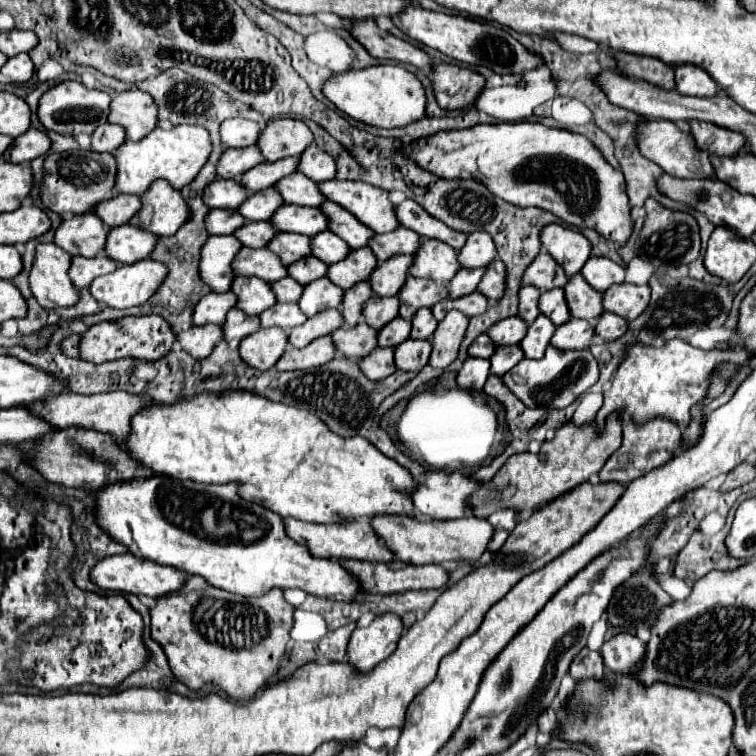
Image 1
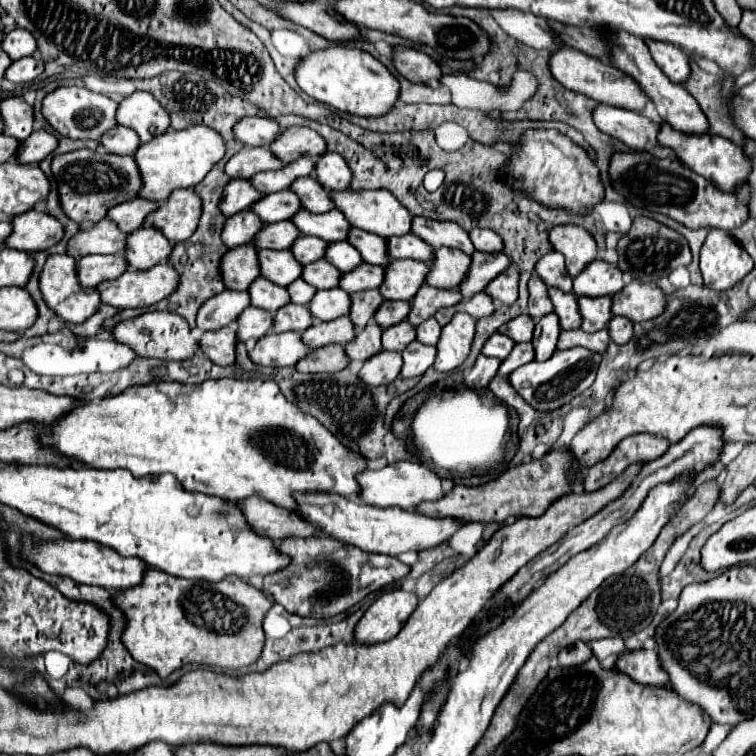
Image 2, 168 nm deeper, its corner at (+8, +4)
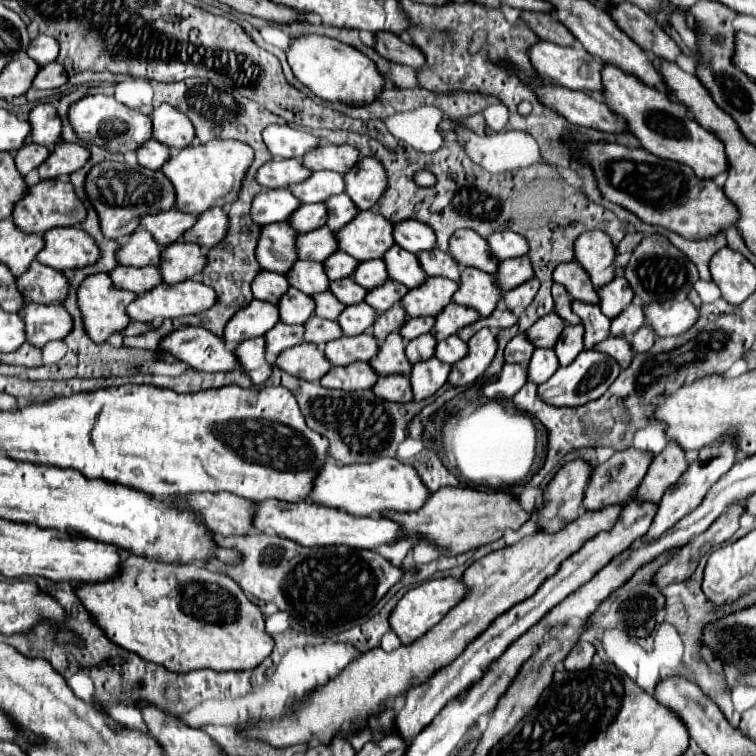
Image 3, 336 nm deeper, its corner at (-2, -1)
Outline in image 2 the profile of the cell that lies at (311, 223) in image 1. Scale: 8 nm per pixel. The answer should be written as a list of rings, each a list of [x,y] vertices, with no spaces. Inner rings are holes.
[[[338,208],[330,210],[328,214],[312,214],[308,210],[300,210],[300,214],[296,214],[296,218],[292,220],[296,222],[296,226],[300,226],[302,234],[318,236],[326,242],[348,240],[348,232],[352,228]]]

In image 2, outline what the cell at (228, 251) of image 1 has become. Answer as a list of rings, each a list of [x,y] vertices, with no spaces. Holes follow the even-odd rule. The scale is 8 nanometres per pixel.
[[[240,246],[240,250],[230,250],[220,262],[224,274],[224,284],[232,290],[248,290],[250,284],[260,278],[258,250],[254,246]]]

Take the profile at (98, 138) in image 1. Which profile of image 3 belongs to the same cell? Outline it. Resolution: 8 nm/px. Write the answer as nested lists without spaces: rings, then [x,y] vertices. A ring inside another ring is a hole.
[[[152,139],[150,143],[144,143],[142,147],[138,147],[136,157],[142,167],[160,169],[162,163],[168,159],[168,149],[162,143],[158,143],[156,139]]]

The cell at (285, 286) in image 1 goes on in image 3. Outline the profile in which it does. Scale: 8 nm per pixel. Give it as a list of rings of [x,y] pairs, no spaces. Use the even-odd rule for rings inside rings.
[[[324,291],[322,295],[312,295],[312,299],[314,299],[314,303],[316,303],[314,315],[324,317],[324,319],[336,321],[338,315],[340,315],[340,311],[344,309],[344,305],[342,305],[338,299],[334,299],[334,295],[332,295],[330,291]]]

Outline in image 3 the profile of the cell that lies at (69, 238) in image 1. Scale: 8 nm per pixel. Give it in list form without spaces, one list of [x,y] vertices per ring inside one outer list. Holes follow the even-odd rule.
[[[138,229],[134,231],[134,235],[128,237],[126,243],[122,243],[116,249],[116,259],[120,265],[134,265],[134,267],[158,265],[160,247],[146,229]]]

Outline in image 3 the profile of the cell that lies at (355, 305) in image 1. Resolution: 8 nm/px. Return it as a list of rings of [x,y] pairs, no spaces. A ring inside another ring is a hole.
[[[390,307],[390,311],[384,311],[378,315],[378,319],[372,327],[372,335],[382,345],[386,335],[392,331],[398,331],[404,325],[404,321],[406,321],[406,311],[402,307]]]

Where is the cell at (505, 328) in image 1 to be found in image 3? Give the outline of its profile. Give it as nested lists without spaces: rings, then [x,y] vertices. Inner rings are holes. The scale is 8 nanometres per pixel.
[[[550,313],[550,315],[538,319],[538,321],[526,331],[526,335],[528,335],[528,339],[530,339],[536,347],[554,347],[556,339],[558,339],[560,333],[562,333],[562,327],[564,327],[562,319],[560,319],[556,313]]]

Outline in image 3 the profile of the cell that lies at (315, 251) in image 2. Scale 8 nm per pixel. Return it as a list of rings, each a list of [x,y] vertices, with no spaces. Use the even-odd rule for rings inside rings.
[[[334,251],[334,255],[330,255],[330,259],[326,259],[322,263],[326,267],[326,275],[330,281],[334,279],[342,279],[342,277],[350,277],[354,267],[358,265],[358,261],[350,255],[346,255],[344,251]]]

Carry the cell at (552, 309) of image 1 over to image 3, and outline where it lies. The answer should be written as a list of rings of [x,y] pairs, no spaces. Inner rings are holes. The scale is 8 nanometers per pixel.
[[[572,301],[572,311],[582,319],[586,347],[594,347],[598,341],[608,337],[610,319],[606,319],[606,315],[602,315],[602,311],[598,311],[598,305]]]

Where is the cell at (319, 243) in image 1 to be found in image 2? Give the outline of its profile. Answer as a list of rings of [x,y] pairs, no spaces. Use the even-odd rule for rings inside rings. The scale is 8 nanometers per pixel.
[[[332,242],[328,246],[328,254],[326,260],[330,264],[334,264],[340,272],[352,272],[354,268],[358,268],[364,260],[360,256],[360,252],[350,244],[350,242]]]

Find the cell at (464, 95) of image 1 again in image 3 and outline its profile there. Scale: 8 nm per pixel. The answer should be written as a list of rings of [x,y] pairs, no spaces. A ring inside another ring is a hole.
[[[380,33],[380,35],[376,35],[376,51],[384,59],[388,59],[392,63],[406,65],[406,67],[412,67],[412,69],[424,67],[424,63],[426,63],[426,57],[422,55],[422,51],[418,51],[418,47],[404,43],[394,33]]]

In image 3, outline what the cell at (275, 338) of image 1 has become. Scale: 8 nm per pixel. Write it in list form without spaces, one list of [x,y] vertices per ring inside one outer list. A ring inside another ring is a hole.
[[[302,341],[298,343],[298,347],[282,351],[282,355],[278,355],[276,359],[276,367],[306,381],[318,381],[322,375],[328,373],[332,365],[324,357],[324,353],[318,347],[314,347],[314,343]]]

